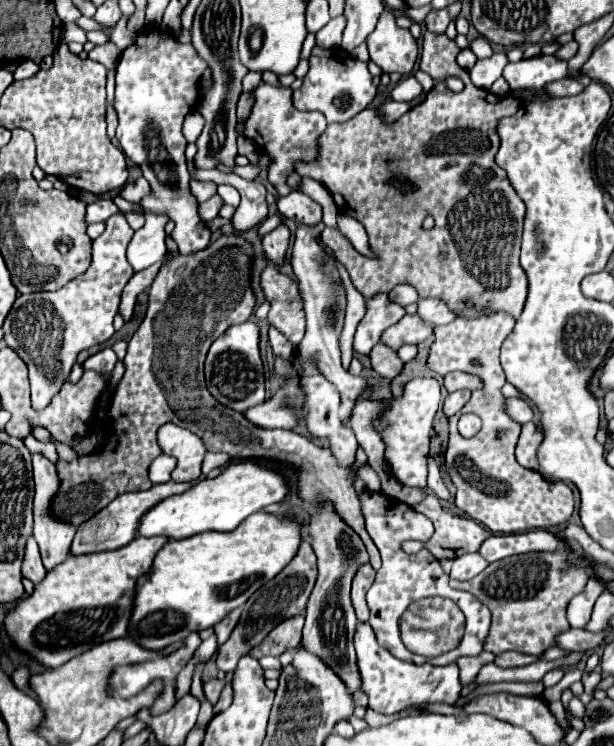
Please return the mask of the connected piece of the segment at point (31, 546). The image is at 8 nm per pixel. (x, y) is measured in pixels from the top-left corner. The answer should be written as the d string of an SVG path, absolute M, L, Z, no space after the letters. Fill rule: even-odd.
M29 536L27 546L25 546L25 558L23 558L23 576L29 578L33 584L41 582L41 578L45 576L45 566L41 564L41 556L39 556L39 548L33 536Z

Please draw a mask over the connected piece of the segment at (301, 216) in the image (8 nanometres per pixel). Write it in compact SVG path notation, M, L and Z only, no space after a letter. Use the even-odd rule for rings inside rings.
M291 192L289 196L283 196L277 200L279 212L295 220L297 224L319 224L321 222L321 206L315 200L309 200L309 196L303 196L303 192Z

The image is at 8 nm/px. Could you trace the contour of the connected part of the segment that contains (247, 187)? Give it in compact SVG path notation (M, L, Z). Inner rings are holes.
M196 169L192 176L198 180L213 181L217 185L230 184L239 190L241 204L237 206L237 210L231 218L235 232L247 232L255 226L259 226L261 220L265 220L265 216L267 216L267 202L265 202L267 190L263 184L249 182L237 174L225 174L225 172L216 169Z

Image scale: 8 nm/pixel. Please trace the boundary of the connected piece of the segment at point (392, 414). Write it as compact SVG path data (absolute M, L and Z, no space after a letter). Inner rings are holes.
M381 378L379 386L371 392L371 398L389 398L389 410L383 414L383 420L387 422L383 440L387 444L385 458L393 468L393 474L405 484L405 486L427 486L427 454L429 454L429 432L433 428L433 418L441 402L439 382L435 378L413 378L405 390L403 398L395 400L389 392L389 380Z

